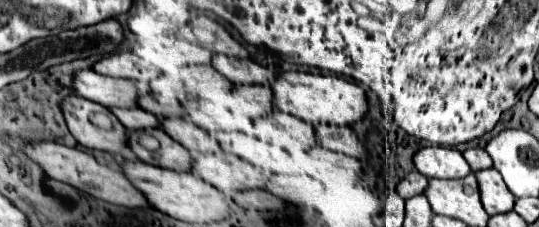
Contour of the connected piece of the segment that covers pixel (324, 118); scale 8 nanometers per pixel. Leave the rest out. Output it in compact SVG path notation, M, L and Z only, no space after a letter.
M284 71L270 81L274 95L274 107L290 113L306 123L336 123L350 125L364 117L368 111L368 101L364 89L352 81L346 81L336 75L312 75L302 71Z

